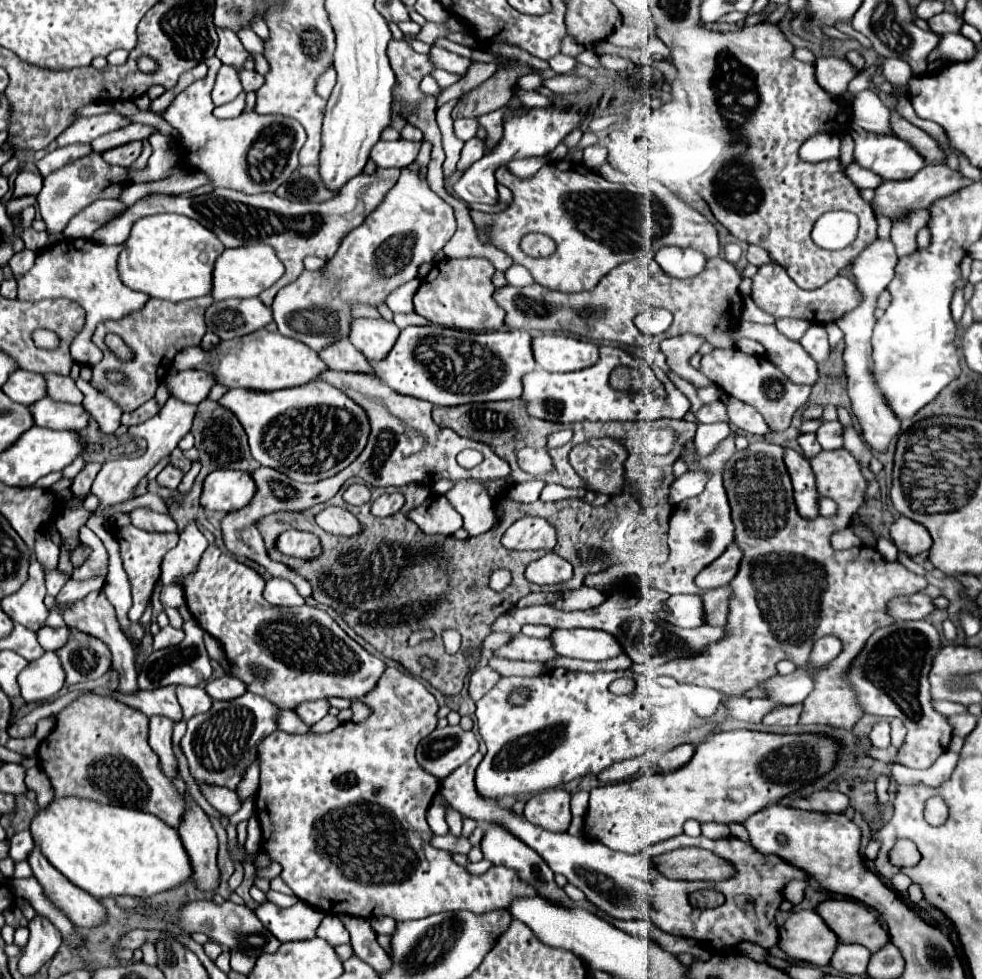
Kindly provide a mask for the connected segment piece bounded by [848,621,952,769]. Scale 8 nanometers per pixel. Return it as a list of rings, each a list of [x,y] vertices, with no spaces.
[[[896,621],[886,629],[878,629],[870,637],[866,649],[862,649],[862,653],[856,657],[848,677],[852,685],[856,685],[858,699],[866,713],[898,717],[904,721],[908,735],[898,749],[894,763],[912,769],[928,769],[948,749],[952,737],[952,729],[946,717],[936,713],[930,703],[928,673],[940,647],[942,639],[932,623]]]

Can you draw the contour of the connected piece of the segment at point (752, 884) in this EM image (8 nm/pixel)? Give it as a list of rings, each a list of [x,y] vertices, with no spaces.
[[[474,753],[470,761],[460,765],[446,781],[440,785],[440,793],[446,797],[446,801],[464,817],[472,817],[486,823],[500,823],[510,833],[514,833],[518,839],[522,839],[528,847],[532,847],[554,873],[564,875],[574,887],[582,889],[586,899],[614,919],[648,919],[658,929],[678,935],[678,937],[692,937],[706,947],[714,951],[732,951],[742,941],[756,943],[764,949],[770,949],[778,943],[778,927],[772,919],[776,911],[780,909],[780,903],[784,901],[782,889],[786,883],[798,879],[808,881],[810,875],[802,869],[798,869],[792,863],[786,863],[778,855],[764,855],[756,851],[752,845],[740,841],[738,837],[724,837],[724,839],[708,839],[704,835],[700,837],[688,837],[678,835],[678,847],[702,847],[718,857],[732,863],[738,873],[730,879],[724,879],[720,883],[712,883],[712,887],[718,887],[726,895],[726,903],[716,909],[698,909],[692,907],[688,901],[688,895],[696,889],[708,887],[708,883],[702,881],[674,881],[664,877],[648,855],[626,855],[612,851],[610,847],[602,845],[600,841],[588,841],[584,837],[572,837],[568,833],[550,833],[546,829],[540,829],[532,823],[528,823],[522,815],[516,815],[512,811],[506,811],[498,807],[496,801],[482,801],[474,789],[474,771],[482,761],[482,753]]]

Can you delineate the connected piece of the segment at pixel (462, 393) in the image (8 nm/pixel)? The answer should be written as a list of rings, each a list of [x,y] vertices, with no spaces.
[[[440,325],[406,327],[390,357],[374,365],[376,375],[396,393],[426,399],[434,405],[520,399],[522,377],[534,367],[532,335],[528,331],[472,333]]]

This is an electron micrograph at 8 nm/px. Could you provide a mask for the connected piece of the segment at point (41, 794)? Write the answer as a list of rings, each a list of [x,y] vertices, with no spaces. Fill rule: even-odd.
[[[40,767],[28,769],[26,777],[24,777],[24,783],[26,783],[26,789],[32,789],[36,793],[36,803],[38,803],[40,809],[46,809],[48,803],[52,803],[54,791],[52,791],[52,785],[50,785],[48,777],[42,773]]]

